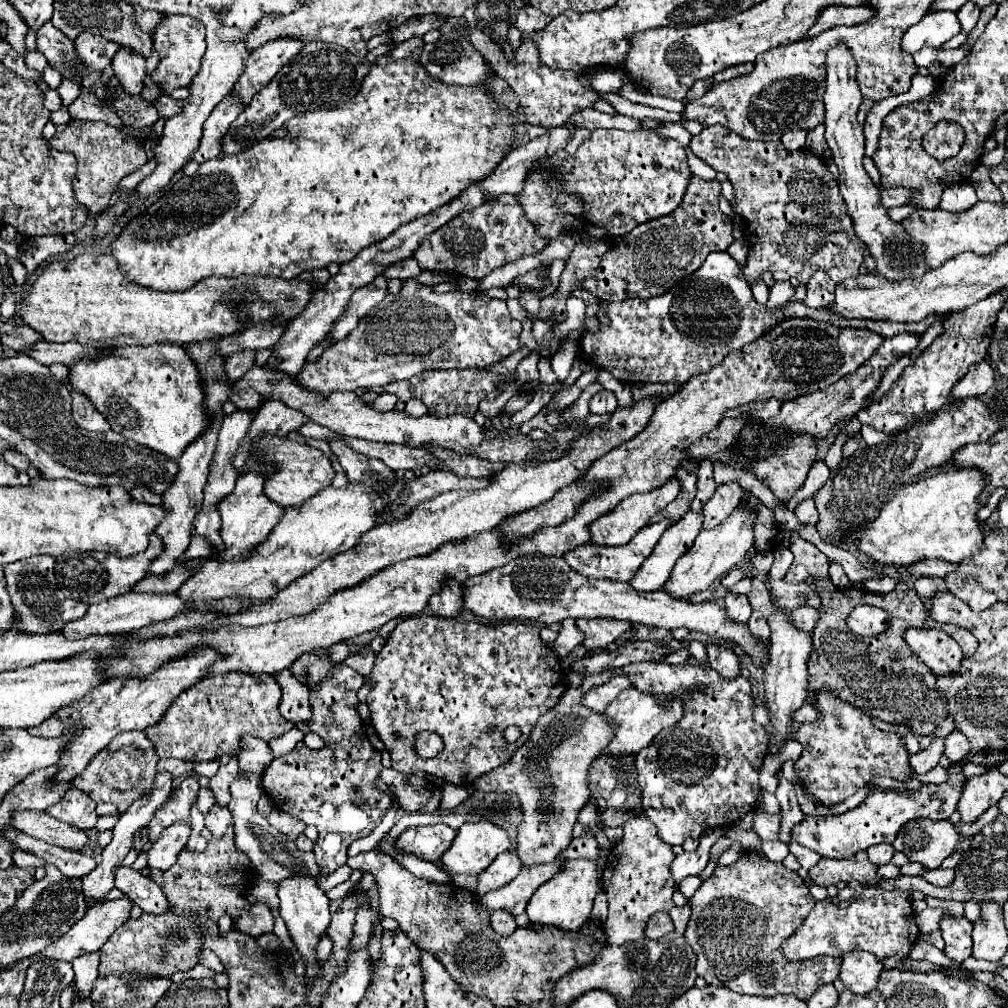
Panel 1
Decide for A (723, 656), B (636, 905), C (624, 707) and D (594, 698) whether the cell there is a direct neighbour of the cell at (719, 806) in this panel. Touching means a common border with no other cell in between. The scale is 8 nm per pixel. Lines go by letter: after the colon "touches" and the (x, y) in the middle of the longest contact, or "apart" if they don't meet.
A: touches (722, 676)
B: touches (656, 830)
C: touches (661, 705)
D: touches (630, 679)

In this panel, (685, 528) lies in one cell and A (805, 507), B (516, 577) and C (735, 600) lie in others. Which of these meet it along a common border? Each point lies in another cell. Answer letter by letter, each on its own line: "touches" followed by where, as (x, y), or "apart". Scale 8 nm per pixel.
A: apart
B: touches (642, 590)
C: apart

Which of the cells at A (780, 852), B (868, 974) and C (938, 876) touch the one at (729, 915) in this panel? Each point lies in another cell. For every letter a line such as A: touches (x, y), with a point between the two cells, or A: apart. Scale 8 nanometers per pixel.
A: touches (768, 857)
B: touches (839, 968)
C: apart

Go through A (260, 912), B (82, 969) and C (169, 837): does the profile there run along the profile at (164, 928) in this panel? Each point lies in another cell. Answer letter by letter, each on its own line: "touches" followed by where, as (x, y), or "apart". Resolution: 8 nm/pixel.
A: touches (242, 912)
B: touches (99, 962)
C: touches (172, 864)

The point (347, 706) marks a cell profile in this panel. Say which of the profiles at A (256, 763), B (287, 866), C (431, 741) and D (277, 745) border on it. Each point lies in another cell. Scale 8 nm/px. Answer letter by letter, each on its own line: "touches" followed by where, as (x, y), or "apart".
A: touches (267, 767)
B: touches (318, 862)
C: apart
D: touches (289, 751)

